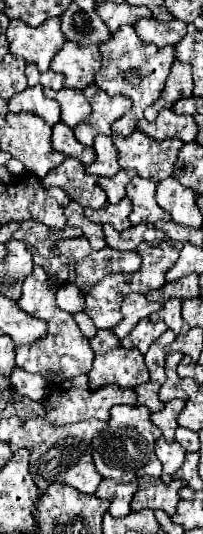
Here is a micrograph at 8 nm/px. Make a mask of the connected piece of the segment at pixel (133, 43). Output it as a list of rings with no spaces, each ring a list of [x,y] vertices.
[[[124,25],[114,33],[114,37],[108,43],[100,45],[102,53],[102,67],[96,75],[96,83],[102,85],[108,93],[124,93],[134,101],[134,109],[114,121],[112,133],[118,133],[122,137],[128,137],[136,129],[136,121],[144,117],[144,109],[152,105],[152,101],[158,101],[164,81],[170,73],[170,65],[174,63],[174,47],[156,47],[156,45],[144,45],[136,37],[136,31],[132,25]]]

